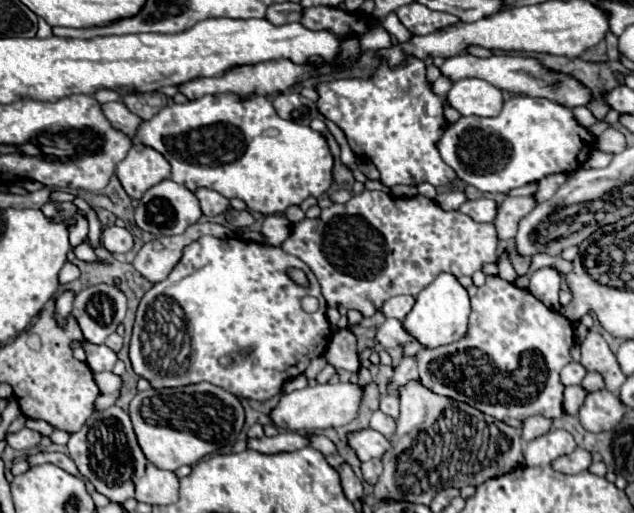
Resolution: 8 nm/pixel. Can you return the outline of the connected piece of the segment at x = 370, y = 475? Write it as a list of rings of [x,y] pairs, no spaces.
[[[372,459],[372,461],[362,463],[362,475],[364,475],[364,479],[366,479],[370,485],[376,485],[376,483],[378,483],[380,473],[382,473],[382,461],[380,461],[380,459]]]

